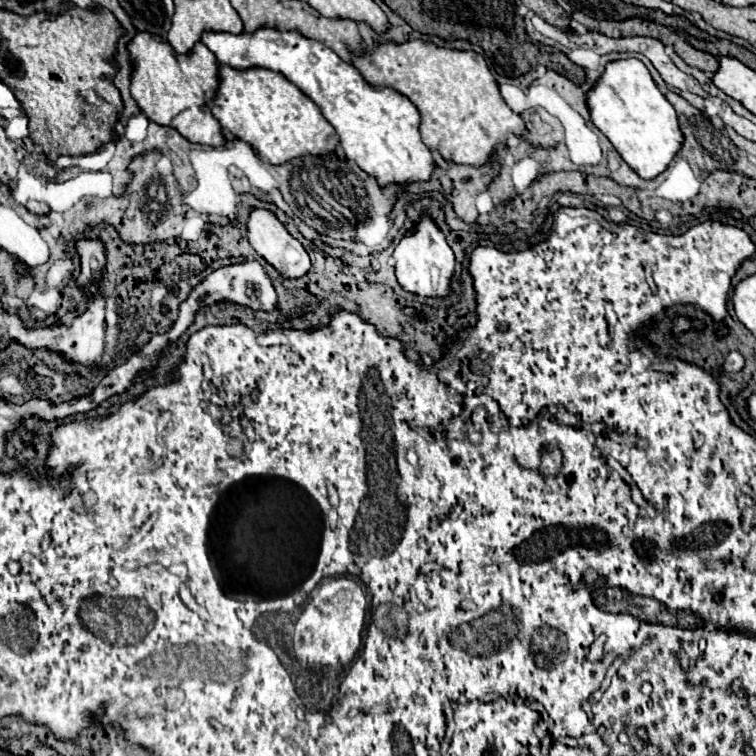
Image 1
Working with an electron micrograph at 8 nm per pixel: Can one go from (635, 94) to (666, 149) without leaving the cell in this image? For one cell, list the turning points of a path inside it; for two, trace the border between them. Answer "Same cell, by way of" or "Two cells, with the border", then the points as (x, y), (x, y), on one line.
Same cell, by way of (648, 122)

